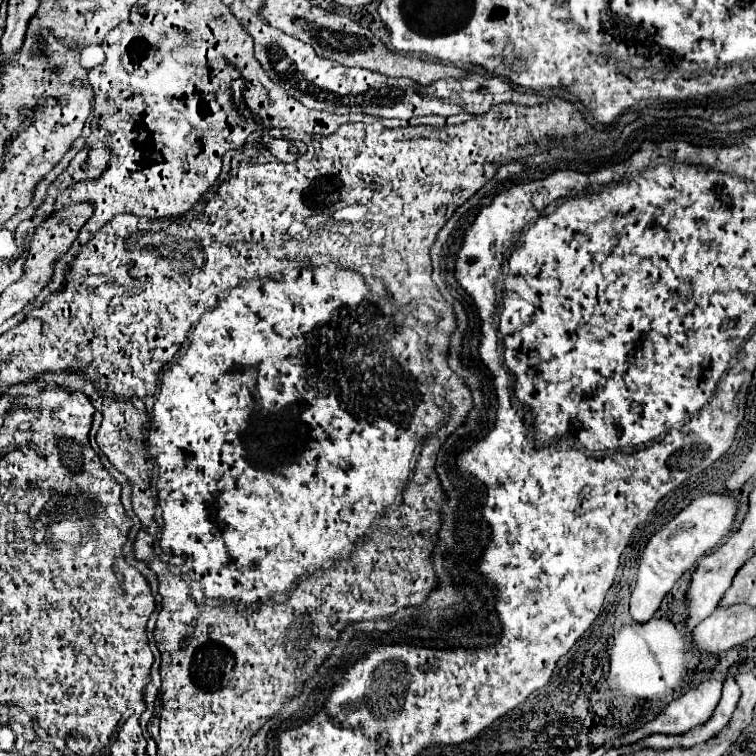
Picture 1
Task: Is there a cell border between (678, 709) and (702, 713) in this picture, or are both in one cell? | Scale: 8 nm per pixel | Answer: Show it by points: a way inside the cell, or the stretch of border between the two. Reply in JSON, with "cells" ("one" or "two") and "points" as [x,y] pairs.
{"cells":"one","points":[[690,702]]}

